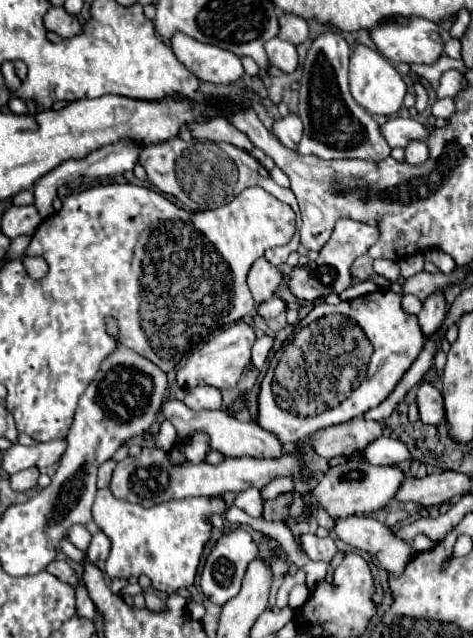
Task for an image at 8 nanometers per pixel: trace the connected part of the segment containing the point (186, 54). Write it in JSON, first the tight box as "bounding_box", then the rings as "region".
{"bounding_box":[171,32,243,84],"region":[[[177,32],[171,38],[171,48],[179,62],[203,82],[231,84],[243,76],[239,56],[213,44],[203,44]]]}

